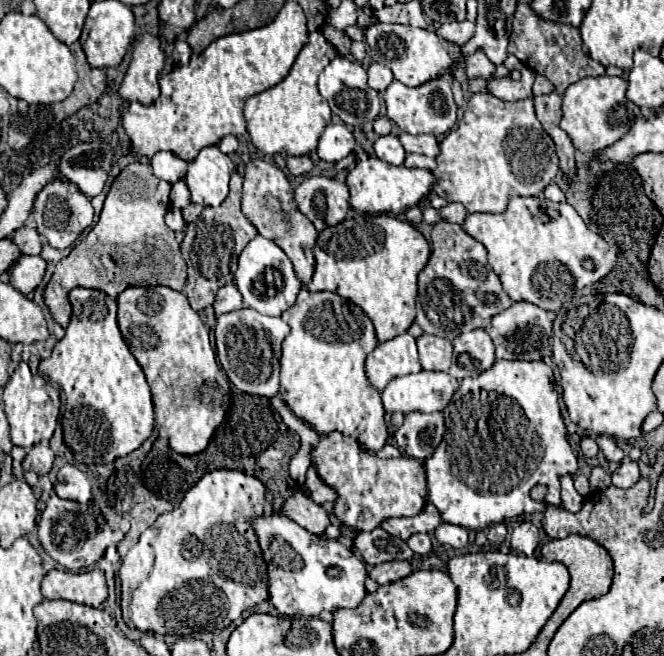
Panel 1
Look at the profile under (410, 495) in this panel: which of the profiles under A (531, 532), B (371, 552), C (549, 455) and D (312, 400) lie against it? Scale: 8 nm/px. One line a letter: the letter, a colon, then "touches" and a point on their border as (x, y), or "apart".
A: apart
B: touches (368, 531)
C: touches (426, 481)
D: touches (351, 437)

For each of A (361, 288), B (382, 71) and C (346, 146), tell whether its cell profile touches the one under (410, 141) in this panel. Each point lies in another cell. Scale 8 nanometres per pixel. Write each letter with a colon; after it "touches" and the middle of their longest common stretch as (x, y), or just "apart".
A: apart
B: apart
C: apart

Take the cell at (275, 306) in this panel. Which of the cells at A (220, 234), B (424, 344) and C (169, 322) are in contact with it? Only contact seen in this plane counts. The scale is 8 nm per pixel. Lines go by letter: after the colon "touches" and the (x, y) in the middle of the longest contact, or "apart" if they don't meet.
A: touches (244, 247)
B: apart
C: apart

